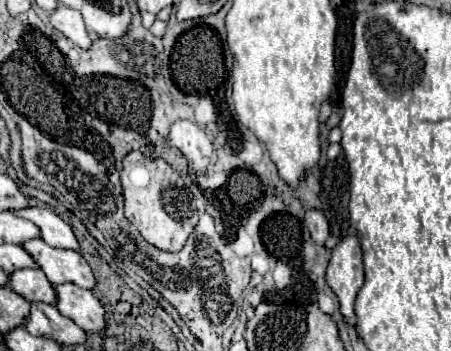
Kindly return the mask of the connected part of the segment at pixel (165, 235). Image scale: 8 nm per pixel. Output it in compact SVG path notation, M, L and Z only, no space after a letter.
M132 151L124 159L122 167L122 189L124 189L124 215L140 231L140 235L160 251L176 253L186 245L192 229L198 223L198 211L192 193L180 179L180 175L164 161L144 157L140 151Z

